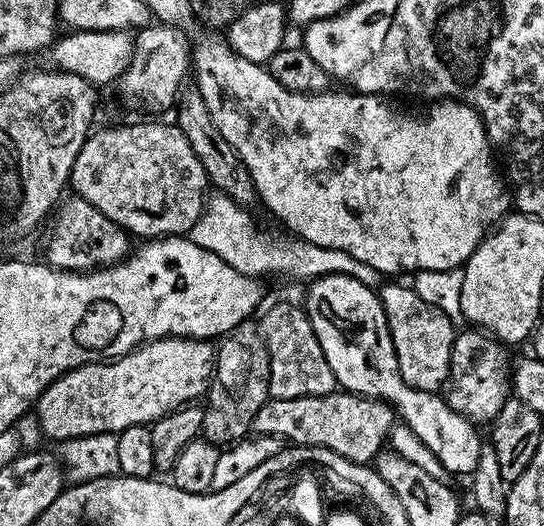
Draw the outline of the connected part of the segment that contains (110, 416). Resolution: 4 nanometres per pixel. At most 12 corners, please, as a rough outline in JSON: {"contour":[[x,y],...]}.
{"contour":[[158,338],[69,370],[37,400],[59,443],[201,399],[207,339]]}

